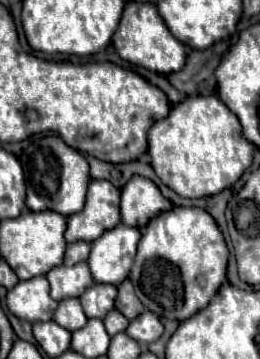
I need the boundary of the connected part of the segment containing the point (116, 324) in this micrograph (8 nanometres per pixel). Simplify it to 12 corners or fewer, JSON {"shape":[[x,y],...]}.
{"shape":[[111,310],[103,318],[109,336],[129,326],[119,310]]}

